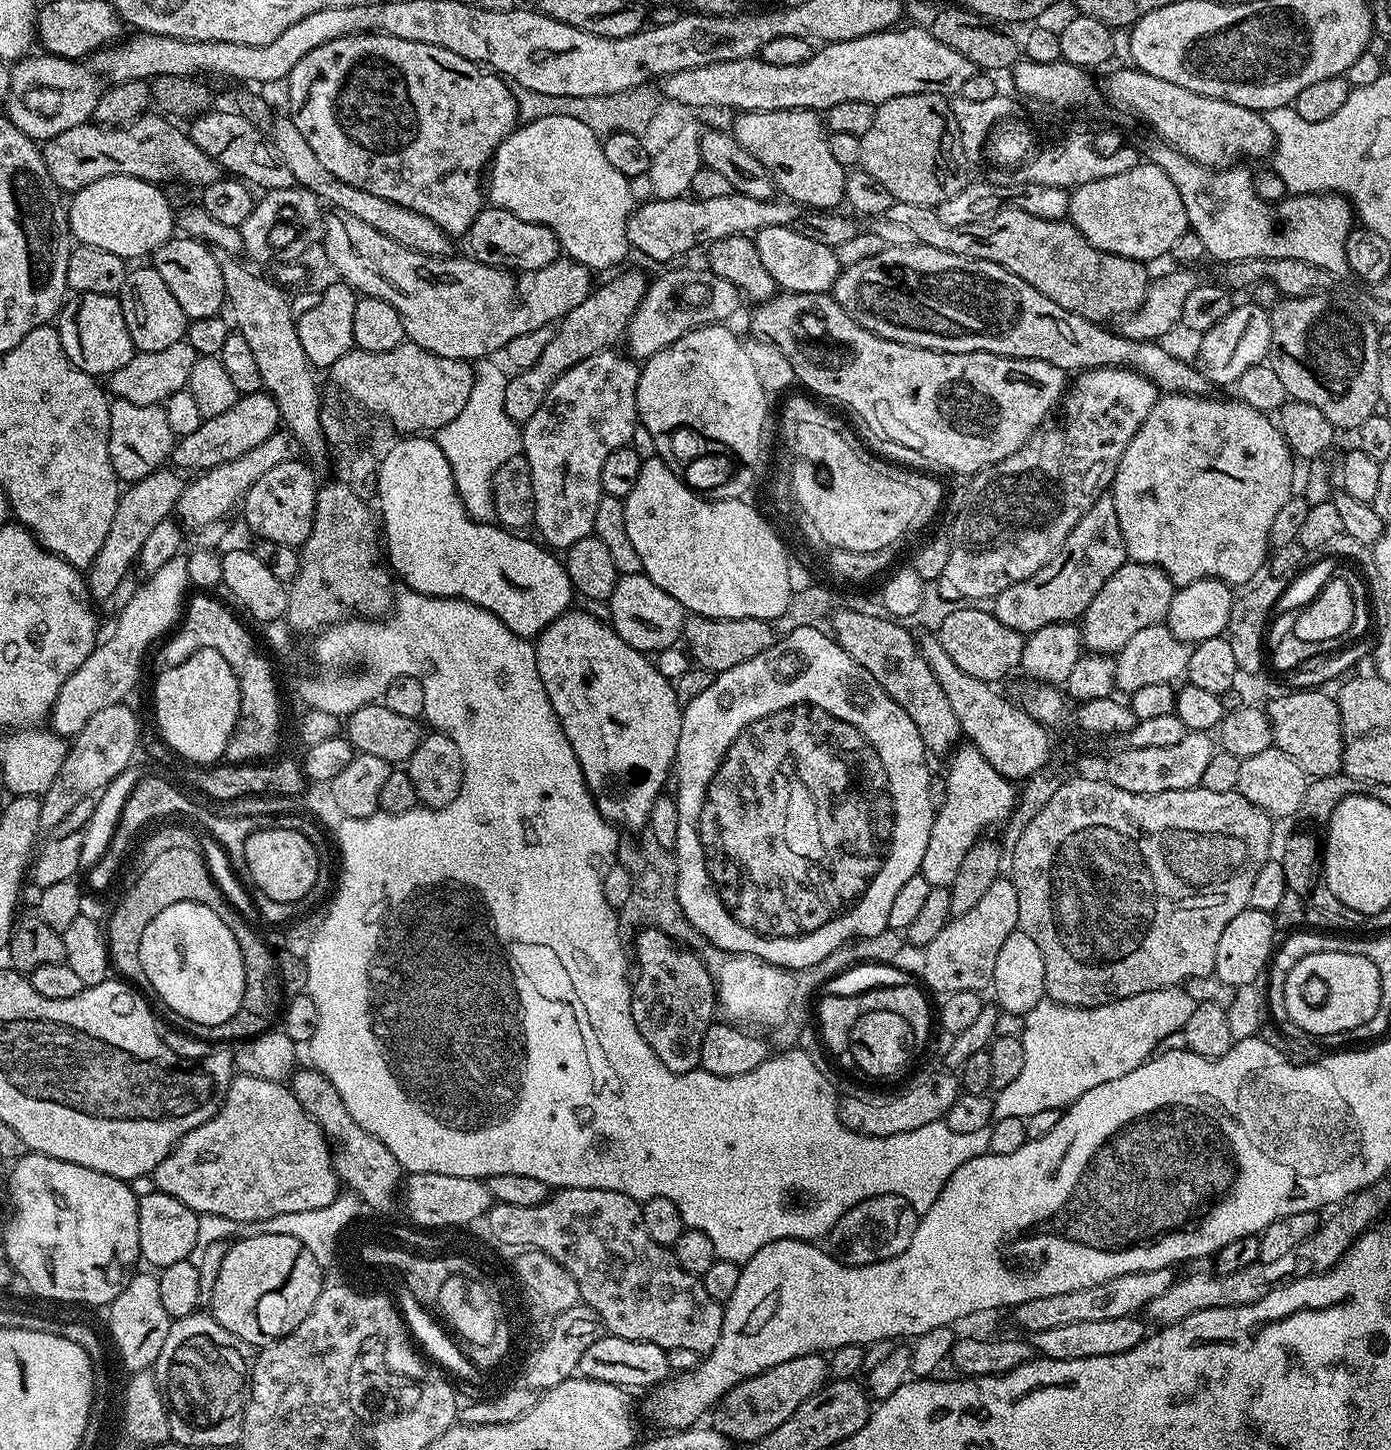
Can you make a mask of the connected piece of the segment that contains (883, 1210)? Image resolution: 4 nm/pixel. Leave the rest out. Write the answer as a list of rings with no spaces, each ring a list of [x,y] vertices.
[[[898,1194],[875,1196],[858,1202],[858,1206],[846,1210],[846,1214],[838,1218],[838,1222],[828,1233],[826,1244],[841,1264],[866,1266],[902,1254],[902,1250],[910,1246],[910,1238],[914,1238],[914,1230],[919,1221],[920,1216],[914,1210],[914,1206],[906,1202],[906,1198]]]

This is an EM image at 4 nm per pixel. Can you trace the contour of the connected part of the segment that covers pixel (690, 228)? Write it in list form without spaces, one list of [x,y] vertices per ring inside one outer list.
[[[731,191],[724,197],[706,198],[697,200],[695,198],[681,198],[679,200],[657,200],[648,198],[644,205],[633,211],[628,220],[628,243],[633,249],[636,248],[644,256],[652,260],[672,260],[675,256],[684,256],[691,248],[707,245],[709,242],[727,236],[739,236],[741,234],[755,234],[766,230],[770,226],[795,225],[796,220],[802,215],[799,204],[793,204],[787,198],[776,198],[773,200],[759,200],[758,198],[746,198],[746,194]]]

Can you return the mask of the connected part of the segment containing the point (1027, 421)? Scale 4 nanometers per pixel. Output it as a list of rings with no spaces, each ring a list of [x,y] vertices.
[[[781,291],[768,300],[757,303],[753,308],[756,309],[752,312],[751,339],[773,344],[778,350],[782,350],[782,354],[786,354],[786,358],[794,366],[794,374],[801,385],[804,383],[810,391],[817,392],[817,394],[812,393],[817,397],[829,396],[830,399],[845,404],[854,415],[861,416],[864,419],[866,427],[877,428],[886,439],[897,440],[902,447],[917,452],[922,459],[929,460],[932,464],[938,464],[942,468],[949,468],[952,472],[975,474],[983,468],[989,468],[992,464],[1002,462],[1002,458],[1017,452],[1024,443],[1036,435],[1038,429],[1045,423],[1043,420],[1051,414],[1052,407],[1054,407],[1054,412],[1066,392],[1066,374],[1058,366],[1050,366],[1050,362],[1010,358],[1009,356],[999,356],[989,352],[967,352],[966,354],[935,352],[929,348],[919,348],[918,346],[887,340],[862,326],[858,326],[858,322],[854,322],[854,318],[850,318],[850,314],[846,314],[846,310],[842,310],[842,306],[838,306],[838,302],[827,292],[802,294],[801,292]]]

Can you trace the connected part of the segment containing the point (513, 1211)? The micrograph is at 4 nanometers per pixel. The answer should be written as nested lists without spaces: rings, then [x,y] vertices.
[[[562,1188],[553,1191],[538,1206],[493,1203],[486,1215],[487,1222],[494,1239],[509,1244],[515,1250],[537,1248],[570,1270],[574,1282],[578,1282],[581,1301],[600,1316],[605,1333],[627,1340],[650,1342],[665,1350],[677,1348],[680,1352],[700,1352],[699,1354],[711,1352],[714,1342],[718,1342],[718,1334],[722,1334],[724,1305],[706,1294],[706,1286],[701,1277],[682,1270],[671,1247],[650,1238],[639,1200],[618,1194],[614,1190]]]

